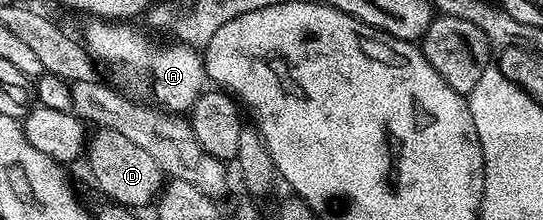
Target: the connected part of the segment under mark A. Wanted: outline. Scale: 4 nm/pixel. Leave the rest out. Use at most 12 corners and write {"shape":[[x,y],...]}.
{"shape":[[91,16],[82,45],[128,95],[190,111],[208,81],[189,45]]}

